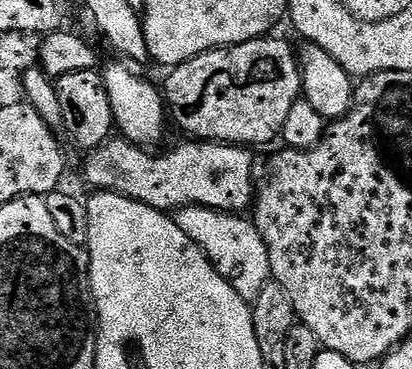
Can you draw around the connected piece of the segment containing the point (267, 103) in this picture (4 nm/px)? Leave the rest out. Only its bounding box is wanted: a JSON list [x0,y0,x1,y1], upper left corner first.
[164,34,303,146]

